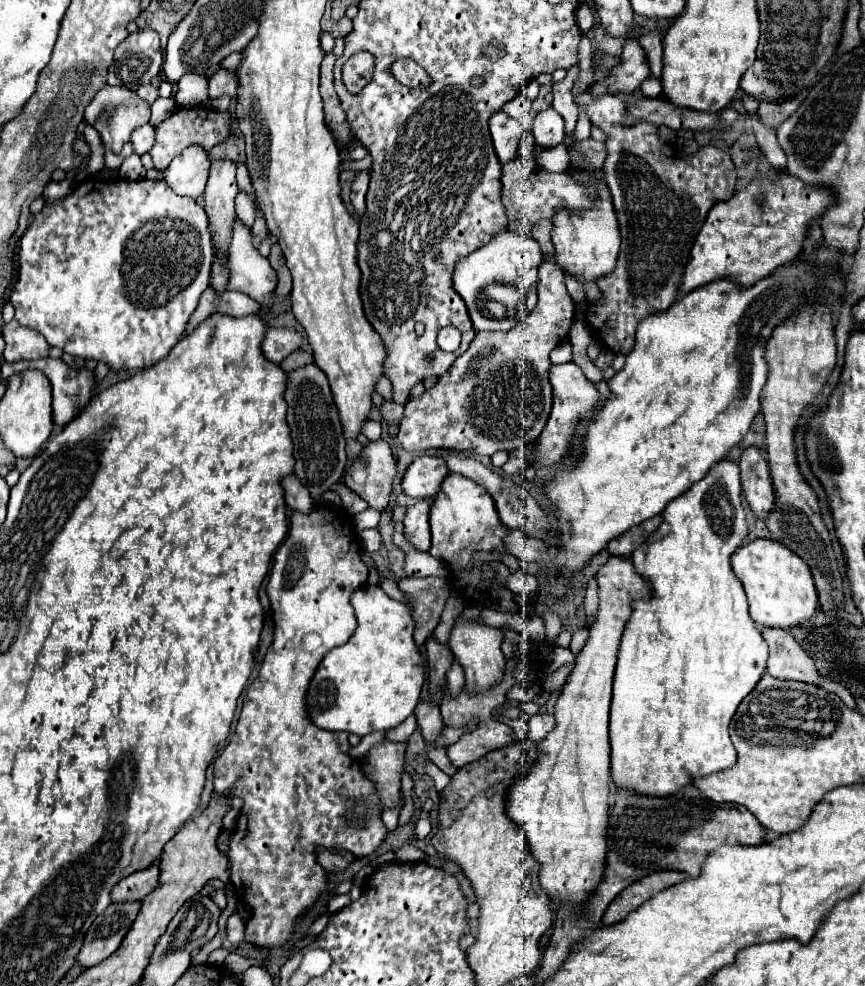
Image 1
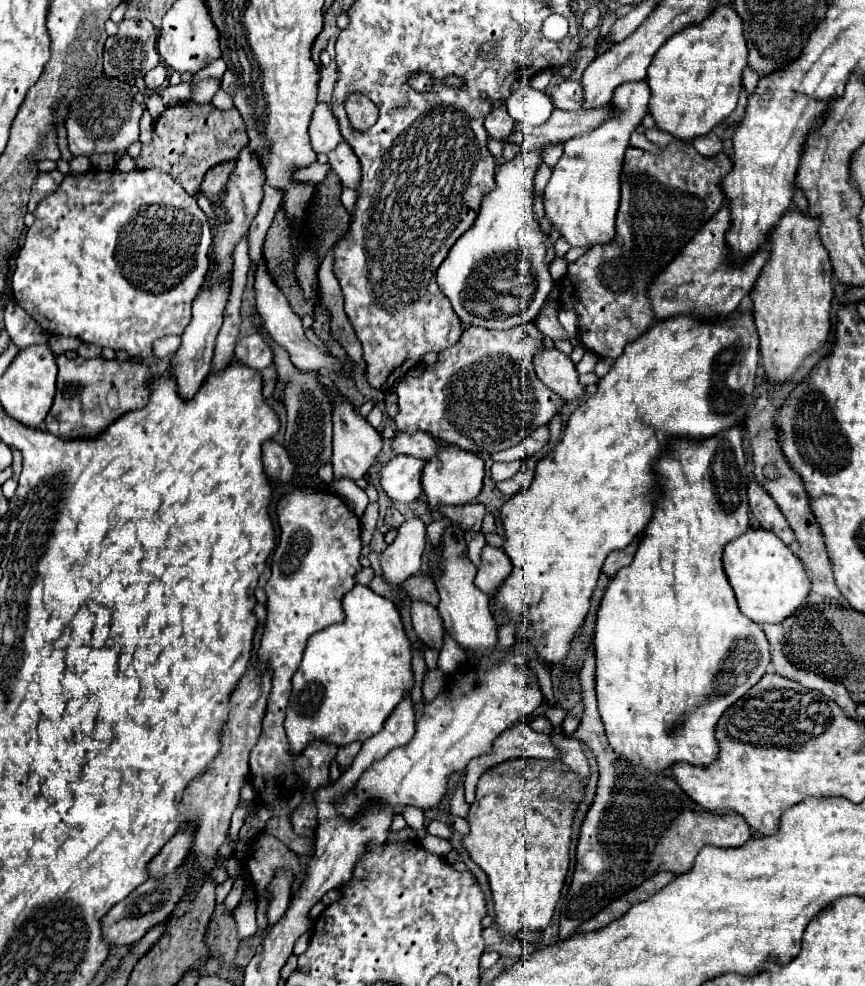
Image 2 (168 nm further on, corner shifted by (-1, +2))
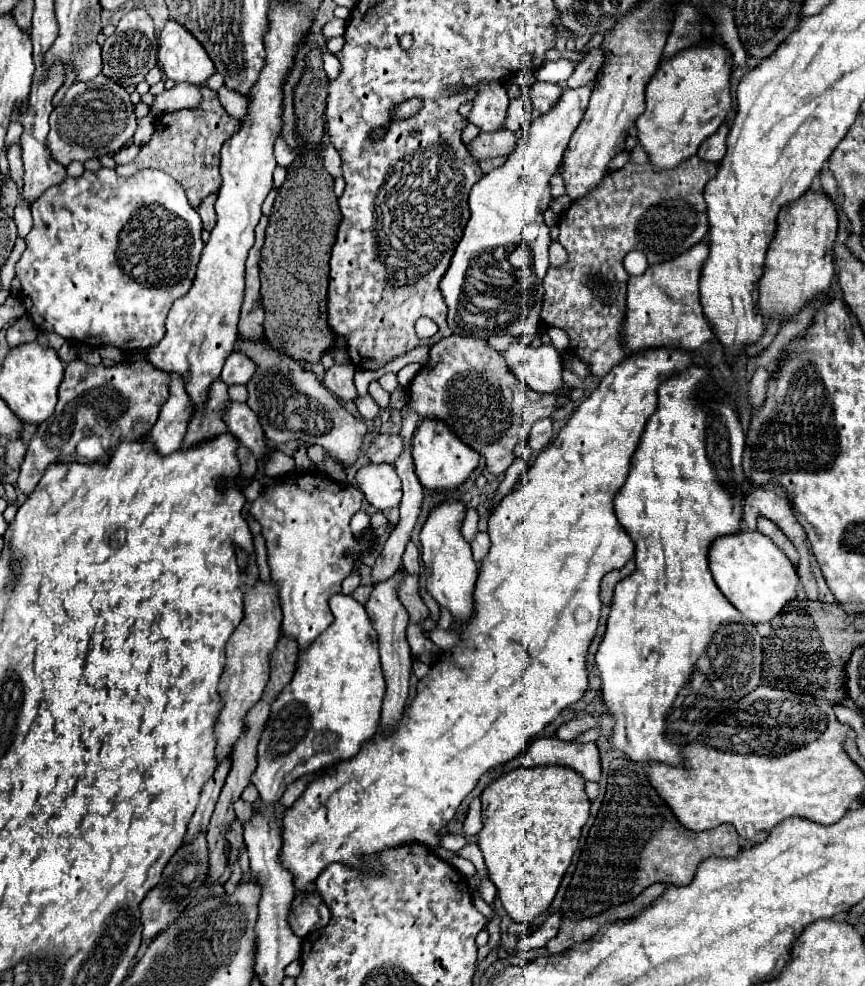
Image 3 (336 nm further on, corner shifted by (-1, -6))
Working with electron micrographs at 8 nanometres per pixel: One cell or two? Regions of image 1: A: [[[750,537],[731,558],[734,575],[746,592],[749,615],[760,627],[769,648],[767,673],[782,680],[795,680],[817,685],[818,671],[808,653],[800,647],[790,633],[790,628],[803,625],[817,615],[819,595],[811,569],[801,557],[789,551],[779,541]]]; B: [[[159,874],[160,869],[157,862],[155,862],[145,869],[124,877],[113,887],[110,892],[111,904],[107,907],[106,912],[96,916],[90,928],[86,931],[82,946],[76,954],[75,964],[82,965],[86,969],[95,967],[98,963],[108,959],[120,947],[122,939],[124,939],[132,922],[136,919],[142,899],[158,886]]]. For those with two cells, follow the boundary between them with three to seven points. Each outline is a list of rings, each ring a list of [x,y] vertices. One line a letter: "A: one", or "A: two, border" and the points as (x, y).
A: two, border (760, 627), (765, 625), (787, 628), (789, 630)
B: two, border (140, 902), (131, 900), (111, 903)

